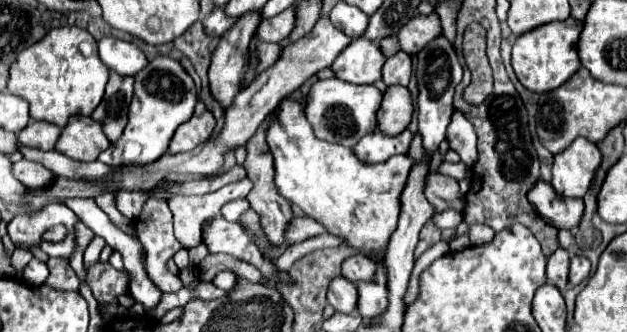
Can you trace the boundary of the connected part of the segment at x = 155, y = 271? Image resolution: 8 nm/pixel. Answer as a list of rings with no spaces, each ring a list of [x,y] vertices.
[[[147,199],[145,205],[143,205],[143,211],[138,218],[137,223],[137,237],[141,239],[143,247],[145,247],[145,253],[147,253],[147,259],[145,259],[145,271],[147,271],[147,277],[163,291],[163,293],[175,293],[183,287],[181,279],[177,275],[173,275],[167,267],[167,261],[179,251],[183,249],[183,245],[179,245],[179,241],[175,239],[173,235],[173,215],[167,207],[167,201],[163,199]]]

